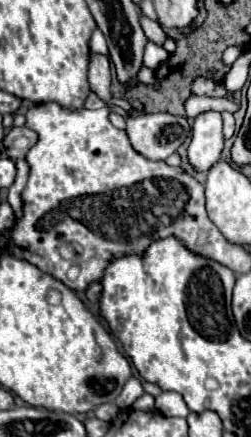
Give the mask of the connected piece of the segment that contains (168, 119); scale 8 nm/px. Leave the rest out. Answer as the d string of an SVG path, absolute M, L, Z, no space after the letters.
M151 113L127 117L127 137L131 147L151 161L165 161L189 137L189 123L185 117L169 113Z

